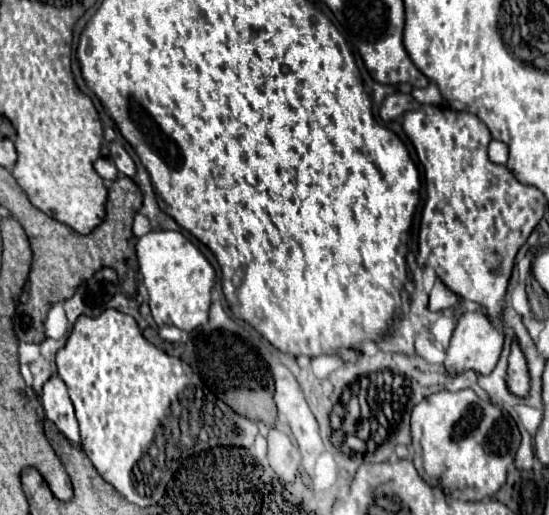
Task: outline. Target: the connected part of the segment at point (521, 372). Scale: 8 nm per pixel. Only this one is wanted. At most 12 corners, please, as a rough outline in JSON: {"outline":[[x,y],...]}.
{"outline":[[519,346],[511,348],[509,376],[511,392],[529,392],[527,362]]}

